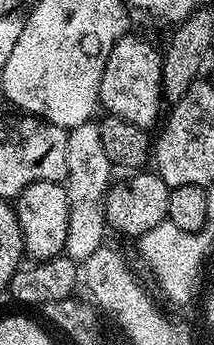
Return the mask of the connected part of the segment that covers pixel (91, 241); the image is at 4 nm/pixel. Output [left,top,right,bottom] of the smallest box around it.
[64,120,113,264]

